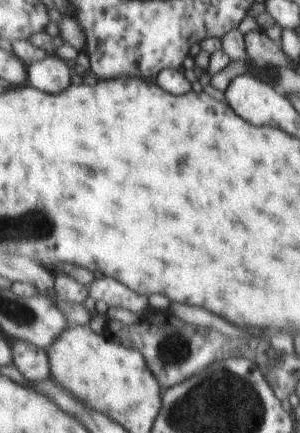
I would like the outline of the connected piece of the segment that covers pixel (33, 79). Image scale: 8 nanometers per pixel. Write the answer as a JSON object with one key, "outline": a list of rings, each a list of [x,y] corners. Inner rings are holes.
{"outline":[[[47,55],[44,60],[28,66],[27,71],[27,83],[48,94],[60,94],[72,84],[70,66],[56,55]]]}

